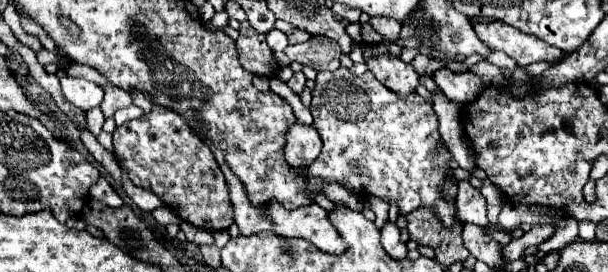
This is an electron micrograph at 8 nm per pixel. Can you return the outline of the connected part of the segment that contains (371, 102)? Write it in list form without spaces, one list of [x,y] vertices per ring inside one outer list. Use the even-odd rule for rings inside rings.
[[[339,67],[333,73],[317,75],[313,87],[311,115],[313,127],[319,131],[323,141],[321,155],[309,167],[307,189],[311,193],[323,193],[325,183],[339,183],[355,195],[371,195],[387,203],[397,203],[401,215],[407,215],[417,207],[435,207],[445,225],[453,223],[455,207],[439,199],[439,183],[443,183],[443,179],[449,173],[451,153],[447,151],[439,135],[437,115],[427,99],[423,99],[417,93],[399,97],[387,87],[383,87],[371,75],[371,71],[365,71],[363,75],[353,75],[349,69]]]

